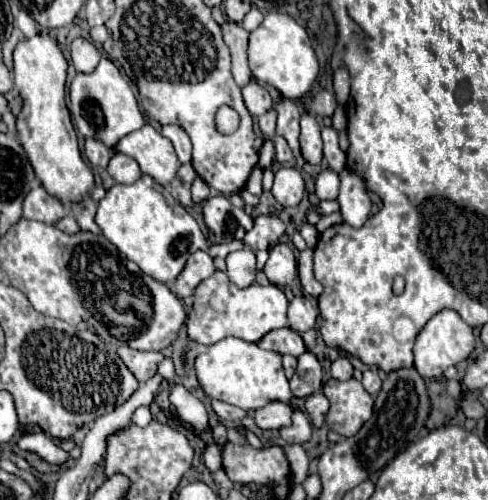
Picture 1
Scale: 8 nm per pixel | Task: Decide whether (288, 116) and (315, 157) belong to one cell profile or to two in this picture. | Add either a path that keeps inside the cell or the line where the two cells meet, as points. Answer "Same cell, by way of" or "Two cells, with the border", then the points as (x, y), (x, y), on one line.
Two cells, with the border (302, 115), (302, 118), (300, 119), (299, 142), (301, 145), (301, 152), (303, 158), (305, 158), (306, 162)

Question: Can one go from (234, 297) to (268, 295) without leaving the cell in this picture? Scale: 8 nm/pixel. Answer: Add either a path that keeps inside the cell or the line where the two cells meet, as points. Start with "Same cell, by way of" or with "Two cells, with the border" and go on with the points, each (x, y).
Same cell, by way of (250, 302)

